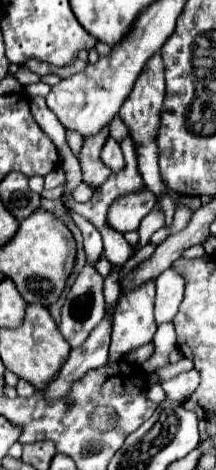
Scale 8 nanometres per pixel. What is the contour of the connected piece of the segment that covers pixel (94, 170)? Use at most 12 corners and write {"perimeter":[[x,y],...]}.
{"perimeter":[[109,127],[83,143],[83,181],[101,187],[111,169],[101,161]]}

